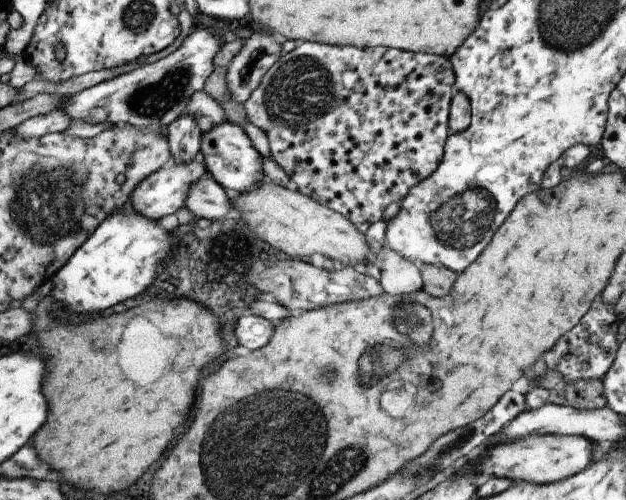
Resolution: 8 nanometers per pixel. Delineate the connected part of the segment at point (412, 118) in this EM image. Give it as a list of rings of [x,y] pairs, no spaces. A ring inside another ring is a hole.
[[[304,42],[300,47],[280,55],[269,71],[262,77],[259,85],[251,92],[244,104],[246,119],[264,131],[268,137],[271,157],[285,170],[297,189],[307,197],[338,211],[354,223],[374,224],[384,219],[384,211],[391,202],[400,202],[407,192],[421,180],[429,177],[438,166],[444,154],[444,145],[451,135],[449,125],[450,103],[455,92],[455,72],[447,56],[412,52],[388,47],[360,48],[357,46],[319,45],[319,42]]]

